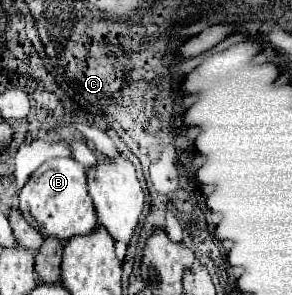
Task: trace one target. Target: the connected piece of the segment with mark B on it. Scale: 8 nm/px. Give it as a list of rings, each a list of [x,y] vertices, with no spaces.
[[[55,157],[45,161],[21,189],[19,209],[25,219],[43,233],[43,237],[55,235],[61,241],[67,241],[73,235],[87,235],[97,227],[93,201],[87,193],[85,167],[73,157]]]

